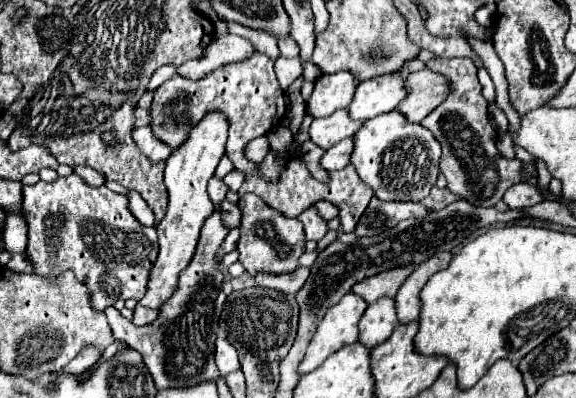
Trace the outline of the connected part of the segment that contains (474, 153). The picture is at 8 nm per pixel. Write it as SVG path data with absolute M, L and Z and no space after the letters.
M434 58L428 62L428 68L436 74L442 74L450 84L450 94L444 98L440 106L436 106L420 124L428 128L434 138L442 146L442 158L440 158L440 172L448 180L448 190L458 194L460 198L468 200L474 206L494 206L502 200L504 192L524 182L522 174L522 162L520 160L506 160L496 150L496 130L490 124L488 118L488 102L482 96L482 86L476 76L474 64L470 60L442 60Z

